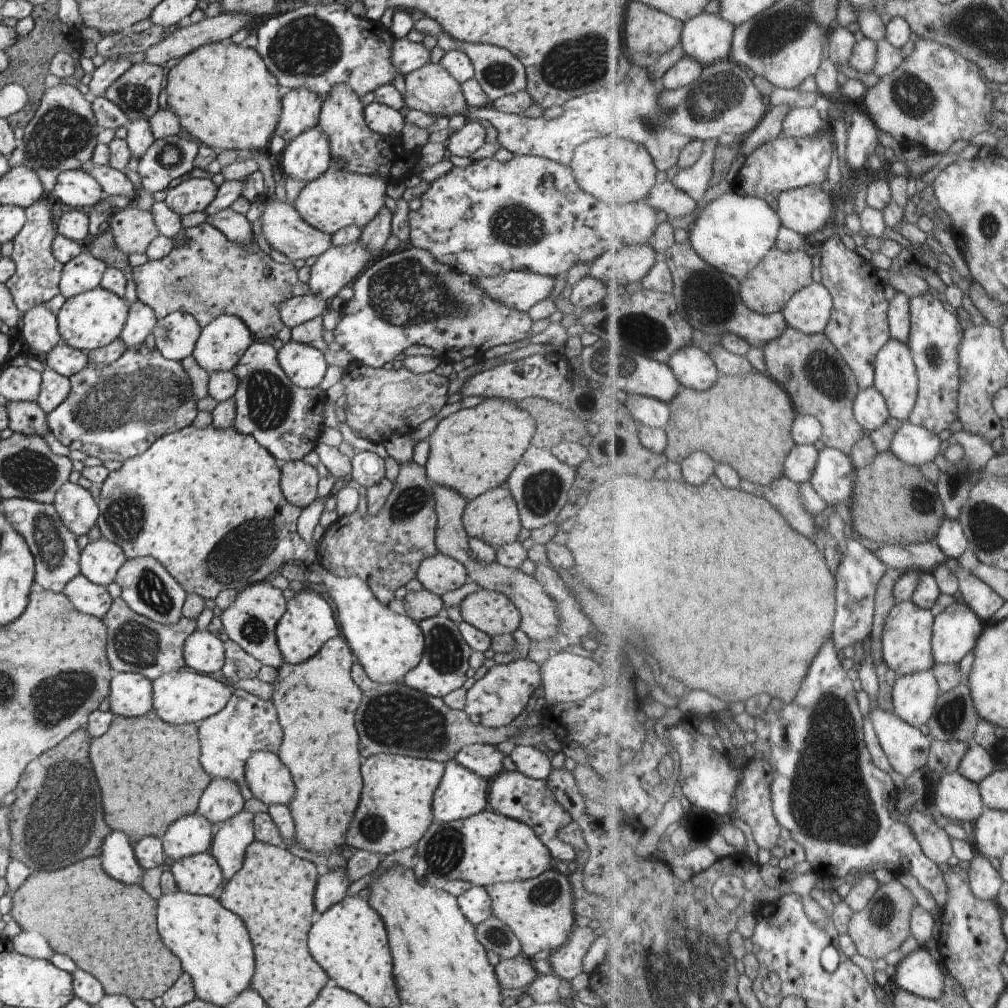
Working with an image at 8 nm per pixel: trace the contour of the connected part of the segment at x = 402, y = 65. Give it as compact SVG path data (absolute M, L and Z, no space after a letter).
M404 37L394 42L391 59L402 76L405 76L414 69L428 63L430 61L430 52L431 50L426 48L423 42L412 42Z

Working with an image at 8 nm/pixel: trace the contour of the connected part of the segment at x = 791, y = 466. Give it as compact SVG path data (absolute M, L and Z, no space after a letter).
M816 444L798 445L788 459L786 476L802 484L812 481L820 464L821 452Z

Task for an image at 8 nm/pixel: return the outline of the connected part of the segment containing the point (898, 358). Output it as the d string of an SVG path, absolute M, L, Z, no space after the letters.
M893 337L877 358L878 380L876 386L886 395L894 417L910 420L921 396L921 374L914 349L910 343Z

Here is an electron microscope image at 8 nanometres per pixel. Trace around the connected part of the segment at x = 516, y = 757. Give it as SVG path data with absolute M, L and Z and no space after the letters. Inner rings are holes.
M517 743L510 756L517 770L527 777L546 780L550 774L551 760L533 745Z

